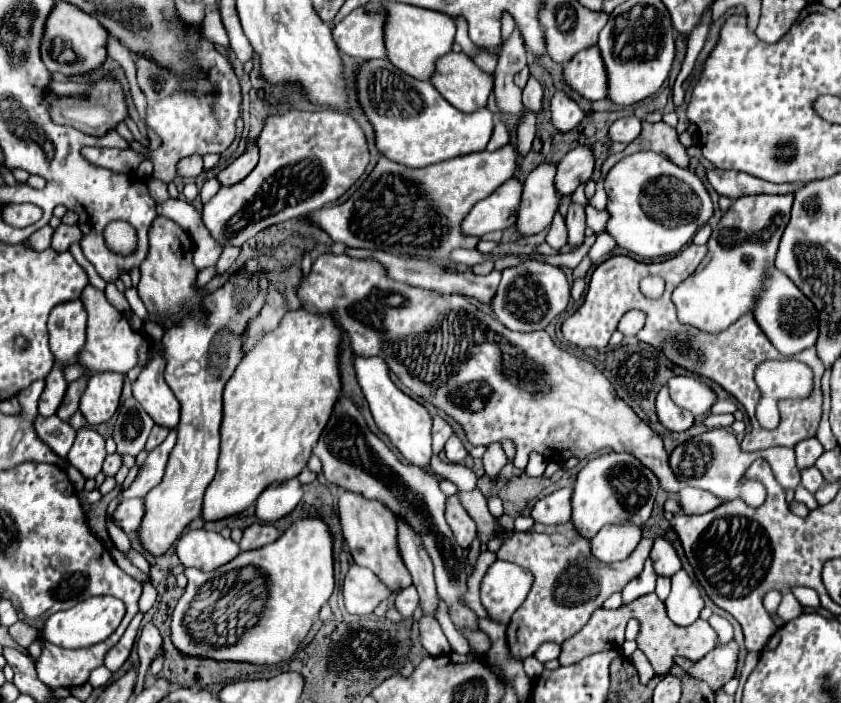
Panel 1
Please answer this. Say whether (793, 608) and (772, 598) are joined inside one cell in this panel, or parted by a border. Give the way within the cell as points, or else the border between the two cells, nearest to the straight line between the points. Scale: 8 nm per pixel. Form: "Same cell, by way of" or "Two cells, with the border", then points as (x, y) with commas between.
Two cells, with the border (782, 594), (782, 600), (779, 604), (779, 607), (777, 608), (777, 614), (779, 614), (779, 616), (783, 620), (787, 621)

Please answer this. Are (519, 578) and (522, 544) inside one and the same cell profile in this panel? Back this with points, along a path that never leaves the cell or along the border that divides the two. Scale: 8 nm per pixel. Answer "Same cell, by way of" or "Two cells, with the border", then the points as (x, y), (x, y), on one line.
Two cells, with the border (498, 559), (514, 562), (521, 566), (521, 568), (529, 570), (532, 574), (532, 586), (530, 587), (529, 595), (512, 617)

